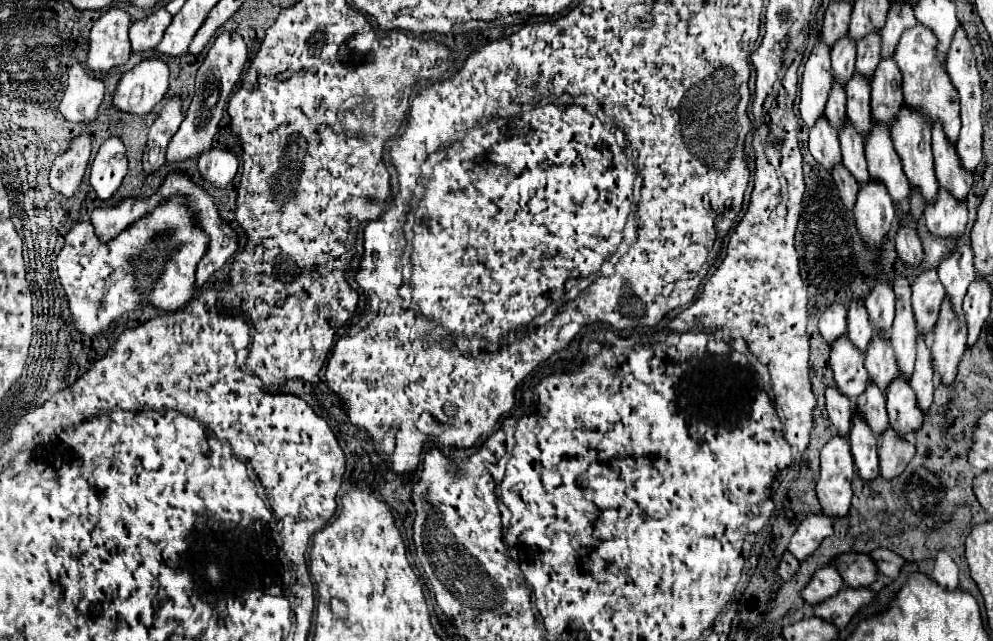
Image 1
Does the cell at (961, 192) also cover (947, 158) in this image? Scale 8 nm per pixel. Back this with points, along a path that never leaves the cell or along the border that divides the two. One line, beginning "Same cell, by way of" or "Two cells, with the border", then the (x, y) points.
Same cell, by way of (959, 175)

